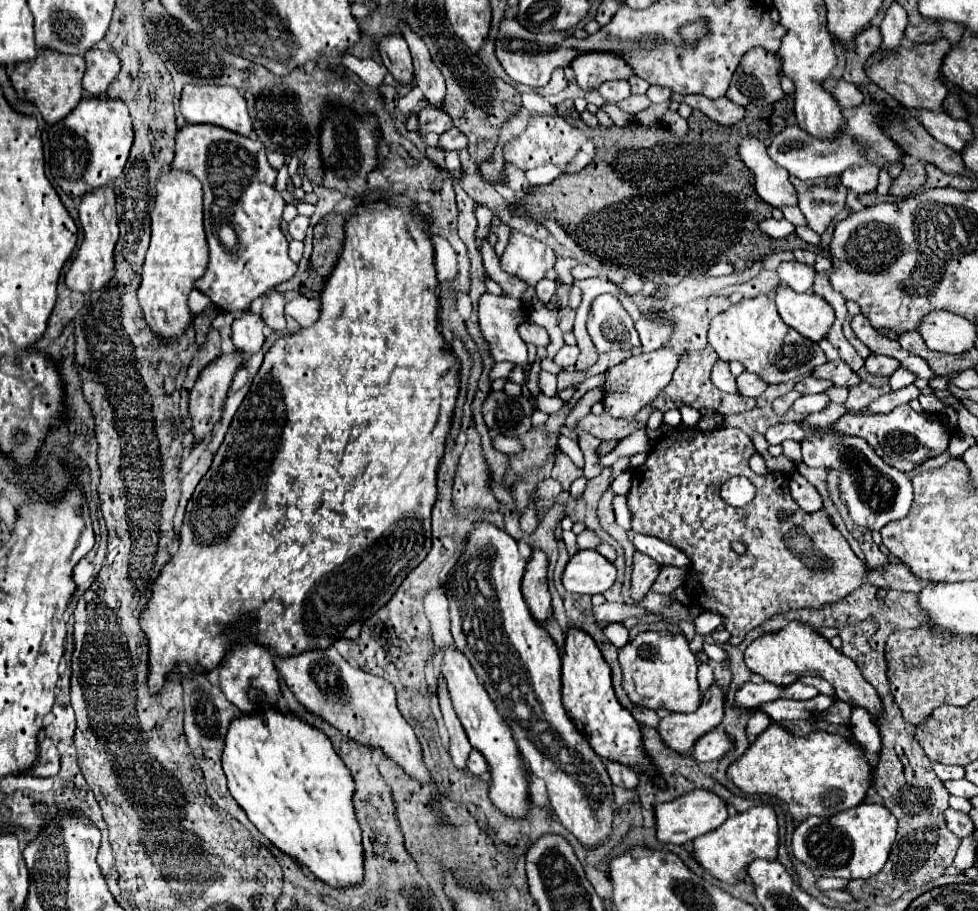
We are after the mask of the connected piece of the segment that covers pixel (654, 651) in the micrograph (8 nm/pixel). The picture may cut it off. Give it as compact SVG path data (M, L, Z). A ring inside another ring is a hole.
M640 632L618 652L622 668L622 686L630 700L644 708L664 708L670 712L694 712L700 706L702 692L696 680L696 656L682 632Z

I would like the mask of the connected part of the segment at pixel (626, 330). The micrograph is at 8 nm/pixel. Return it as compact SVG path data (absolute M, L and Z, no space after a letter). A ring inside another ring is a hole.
M600 294L594 298L586 328L598 352L640 346L638 332L628 312L622 308L620 300L612 294Z

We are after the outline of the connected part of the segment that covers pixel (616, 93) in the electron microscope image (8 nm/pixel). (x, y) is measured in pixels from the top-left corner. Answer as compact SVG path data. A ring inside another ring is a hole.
M612 80L612 82L604 82L600 88L598 88L600 96L606 100L606 102L612 102L612 104L618 104L620 100L628 98L630 96L630 86L626 80Z

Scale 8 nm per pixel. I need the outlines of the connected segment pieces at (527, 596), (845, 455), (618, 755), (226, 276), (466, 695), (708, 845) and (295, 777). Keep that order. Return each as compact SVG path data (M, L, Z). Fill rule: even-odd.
M532 550L522 578L522 594L528 608L532 608L532 616L540 622L544 622L550 612L550 592L548 592L546 574L548 574L546 552Z
M832 434L810 438L802 442L802 462L810 468L824 466L828 470L840 472L842 498L848 504L850 516L858 526L864 526L868 530L880 530L884 524L890 524L890 522L902 520L902 516L908 516L912 508L914 492L908 476L884 464L862 438L832 436Z
M568 628L566 638L564 638L562 704L564 704L570 720L576 724L576 728L582 732L582 736L588 740L588 744L594 748L594 752L598 756L632 766L632 768L640 766L648 774L652 772L652 764L644 756L642 738L640 738L640 724L616 700L610 668L608 668L606 660L602 658L592 636L588 636L586 632L580 632L580 628Z
M186 124L176 134L176 156L170 166L194 174L204 188L204 230L210 246L210 260L204 276L200 276L194 284L196 290L206 294L218 308L236 314L246 310L250 302L262 296L266 290L276 288L280 282L294 276L298 266L288 258L288 240L280 230L282 210L286 202L274 188L278 172L268 164L266 148L260 144L260 140L228 132L226 128L214 124ZM224 226L232 228L236 234L234 250L228 250L220 240L220 230Z
M434 646L434 652L438 652L440 648L444 650L442 676L448 684L452 706L454 706L454 710L456 710L456 714L458 714L458 718L460 718L466 734L468 734L470 744L476 750L480 750L490 764L490 774L492 774L490 796L492 796L492 802L508 816L524 816L528 812L528 806L526 806L528 782L526 782L524 772L522 772L522 760L520 760L518 746L512 738L512 732L510 732L508 724L504 724L504 720L496 712L494 702L490 700L488 692L480 684L474 668L466 660L466 656L454 646Z
M754 806L746 812L730 816L720 828L694 840L694 858L698 864L722 882L738 882L746 874L746 866L756 860L774 860L778 854L778 820L772 806Z
M276 706L264 708L262 714L234 718L224 740L222 768L234 800L276 848L292 856L298 864L304 864L316 878L330 886L352 886L362 880L364 850L360 824L352 808L352 776L322 730L316 730L306 720L286 714Z

